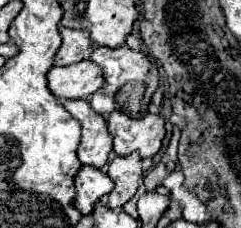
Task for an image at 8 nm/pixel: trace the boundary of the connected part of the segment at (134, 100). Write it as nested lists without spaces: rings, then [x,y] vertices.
[[[127,45],[111,49],[111,47],[95,47],[91,53],[91,61],[97,63],[103,69],[105,75],[105,85],[91,97],[89,105],[99,113],[99,115],[109,115],[113,111],[127,113],[129,117],[137,119],[139,113],[145,113],[145,93],[155,93],[159,87],[159,71],[155,63],[151,63],[141,51],[131,51]]]

